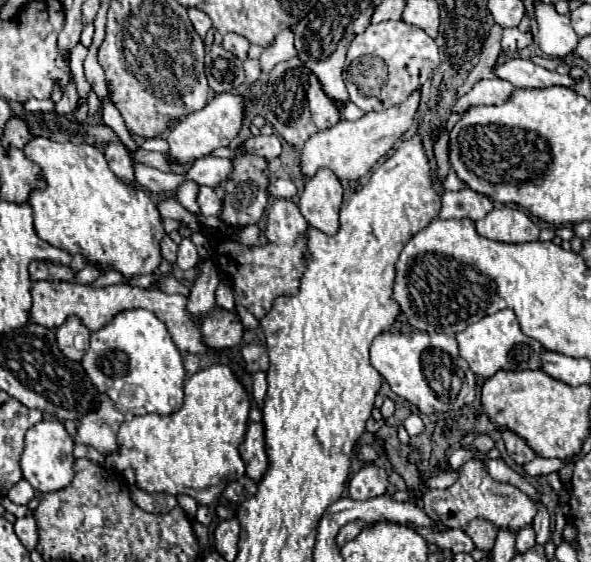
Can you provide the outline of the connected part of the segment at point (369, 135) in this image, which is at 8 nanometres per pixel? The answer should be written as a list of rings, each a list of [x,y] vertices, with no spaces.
[[[415,90],[403,104],[393,106],[385,112],[369,112],[355,122],[339,120],[335,126],[313,134],[301,150],[301,172],[313,176],[319,168],[331,168],[339,180],[357,180],[365,176],[373,164],[383,158],[393,144],[411,128],[413,116],[421,100],[421,90]]]

